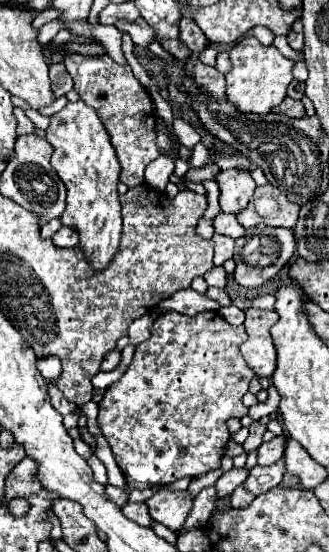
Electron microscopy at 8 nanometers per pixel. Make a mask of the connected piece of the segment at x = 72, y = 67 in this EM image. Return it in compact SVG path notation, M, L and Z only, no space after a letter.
M71 54L65 58L65 68L75 82L75 90L81 100L97 110L111 136L111 144L121 162L121 182L129 188L141 186L145 166L159 156L159 148L155 144L155 110L149 92L139 84L129 66L119 66L109 56L89 58Z

